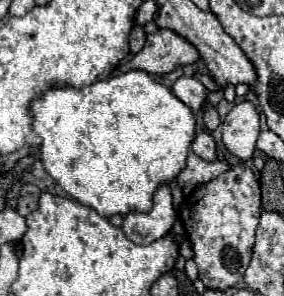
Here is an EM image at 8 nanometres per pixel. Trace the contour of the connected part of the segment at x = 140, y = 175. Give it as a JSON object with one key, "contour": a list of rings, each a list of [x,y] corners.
{"contour":[[[130,70],[122,76],[112,76],[108,80],[100,80],[100,82],[94,82],[82,90],[76,90],[72,86],[64,86],[64,88],[36,88],[36,98],[32,100],[30,104],[30,110],[34,114],[34,124],[32,124],[32,130],[36,136],[42,138],[42,154],[40,154],[40,160],[44,164],[44,168],[48,170],[48,174],[74,198],[78,200],[80,204],[84,206],[90,206],[94,208],[100,216],[104,218],[110,218],[114,214],[122,214],[126,216],[128,212],[148,212],[152,208],[152,196],[154,192],[158,190],[158,186],[162,184],[170,184],[178,178],[178,174],[184,170],[186,166],[186,156],[188,156],[188,150],[190,150],[190,144],[194,140],[194,130],[196,130],[196,120],[194,120],[194,114],[192,110],[180,102],[164,84],[158,84],[154,82],[146,72],[142,70]]]}

